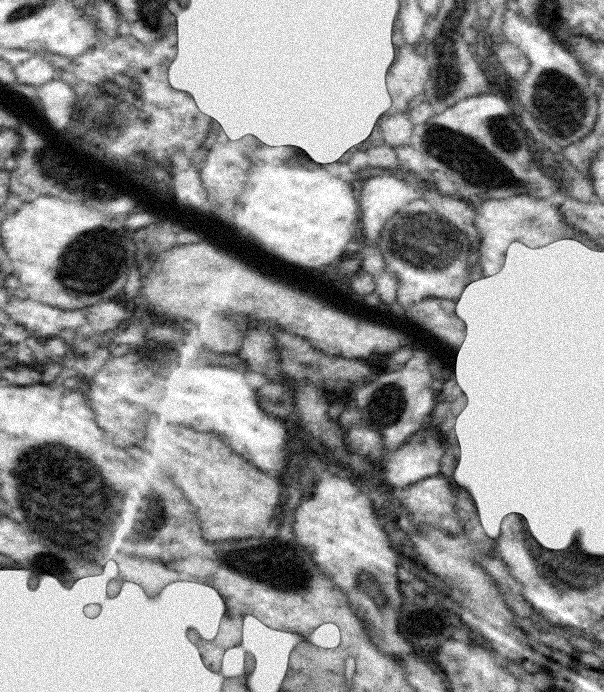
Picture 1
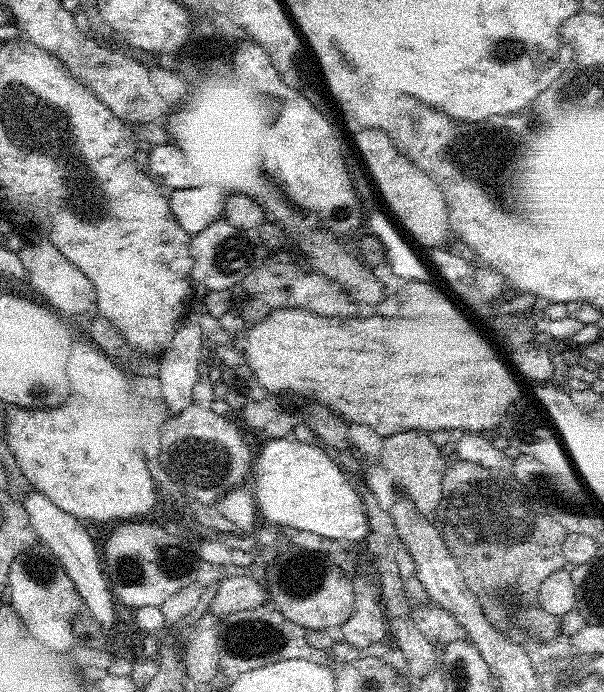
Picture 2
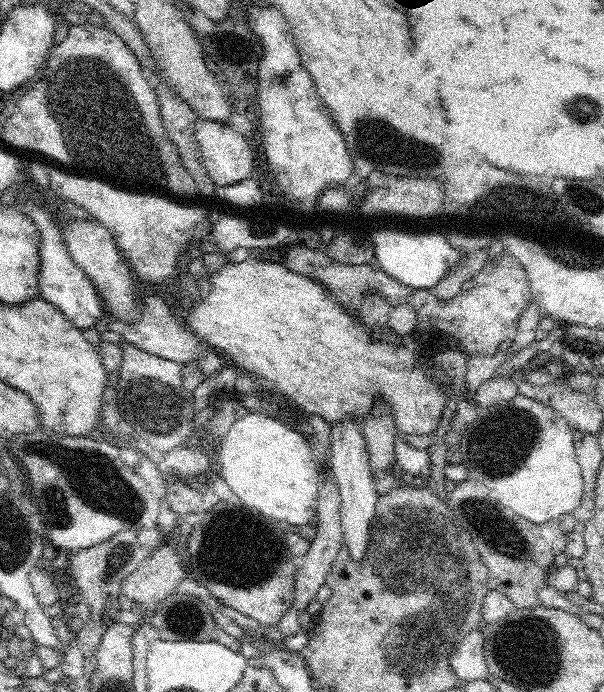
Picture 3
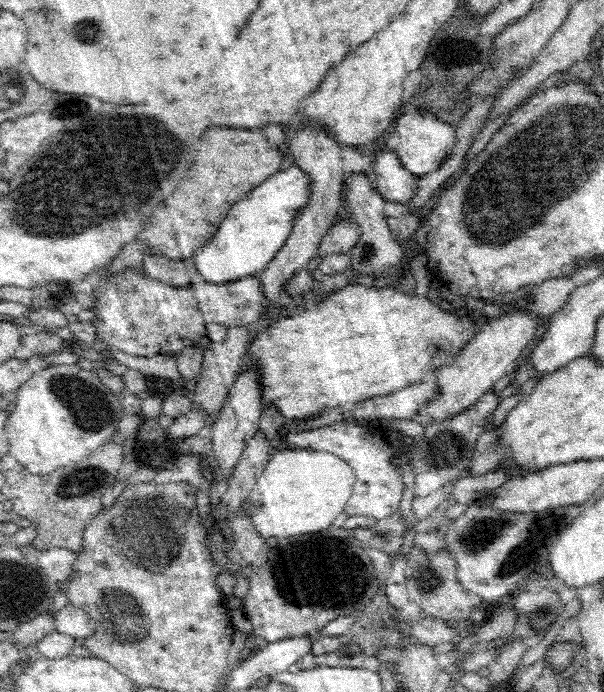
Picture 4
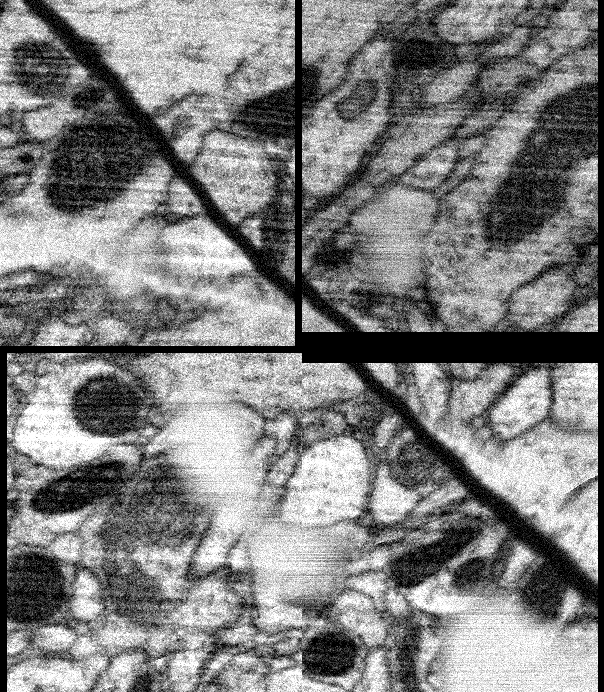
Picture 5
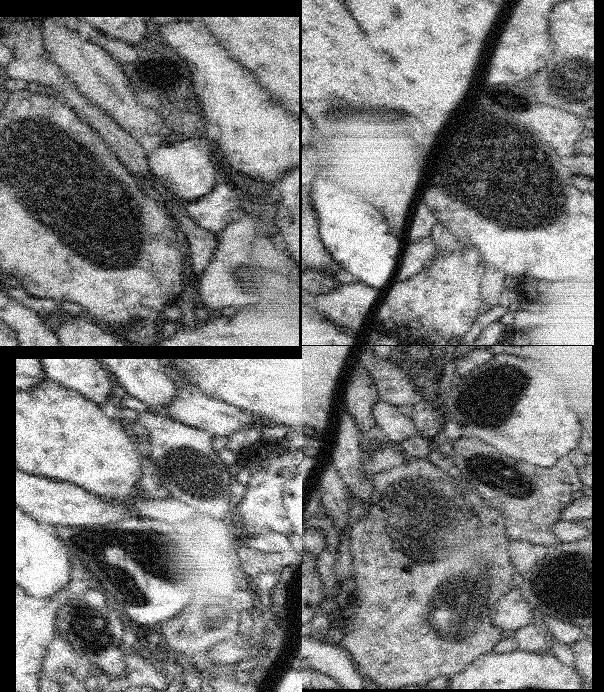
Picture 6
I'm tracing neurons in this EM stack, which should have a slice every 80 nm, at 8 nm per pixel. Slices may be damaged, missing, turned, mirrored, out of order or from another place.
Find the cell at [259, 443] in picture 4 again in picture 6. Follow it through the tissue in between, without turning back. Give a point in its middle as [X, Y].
[333, 489]

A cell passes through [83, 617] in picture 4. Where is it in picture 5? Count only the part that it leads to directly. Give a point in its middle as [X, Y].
[86, 605]

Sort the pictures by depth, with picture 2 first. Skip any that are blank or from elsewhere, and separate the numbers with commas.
2, 5, 1, 3, 6, 4

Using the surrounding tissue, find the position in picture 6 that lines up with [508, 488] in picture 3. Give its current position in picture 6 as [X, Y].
[510, 441]

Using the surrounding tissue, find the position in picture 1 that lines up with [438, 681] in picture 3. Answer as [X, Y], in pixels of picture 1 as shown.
[86, 72]

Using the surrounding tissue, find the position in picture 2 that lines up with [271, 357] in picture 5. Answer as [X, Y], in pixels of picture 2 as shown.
[379, 373]

